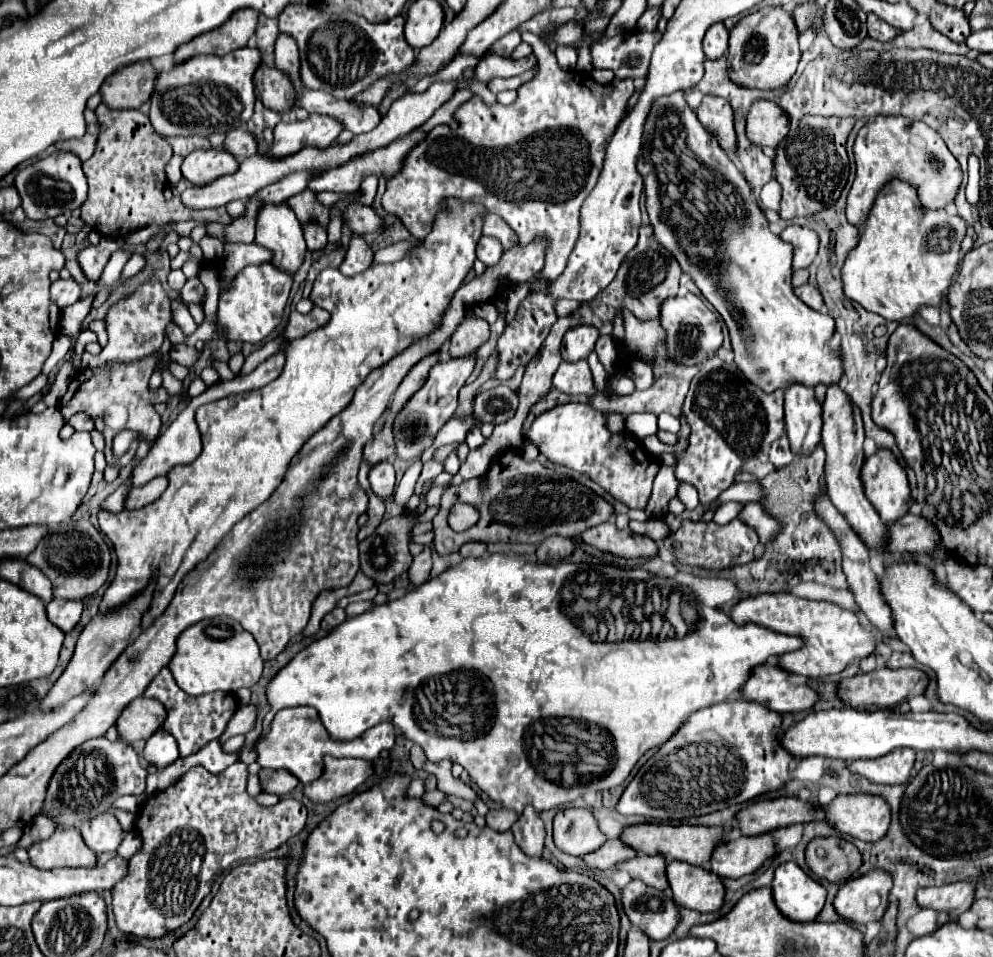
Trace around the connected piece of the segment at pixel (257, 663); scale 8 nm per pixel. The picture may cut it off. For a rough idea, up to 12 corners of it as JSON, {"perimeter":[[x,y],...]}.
{"perimeter":[[230,617],[178,637],[170,671],[182,691],[252,687],[256,639]]}

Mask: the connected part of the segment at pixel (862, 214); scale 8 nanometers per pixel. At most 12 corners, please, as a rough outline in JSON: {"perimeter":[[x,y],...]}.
{"perimeter":[[876,117],[854,143],[846,219],[866,223],[892,179],[922,209],[954,203],[960,163],[908,117]]}

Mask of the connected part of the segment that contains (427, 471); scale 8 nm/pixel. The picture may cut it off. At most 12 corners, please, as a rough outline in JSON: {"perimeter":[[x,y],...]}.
{"perimeter":[[438,461],[424,463],[416,483],[416,495],[422,493],[424,481],[440,475],[444,465]]}

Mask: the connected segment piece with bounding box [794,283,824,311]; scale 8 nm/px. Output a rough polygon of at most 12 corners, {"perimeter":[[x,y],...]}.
{"perimeter":[[810,283],[796,287],[798,299],[816,311],[824,305],[820,291]]}

